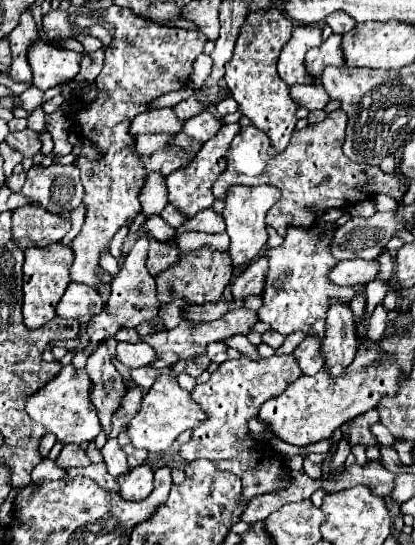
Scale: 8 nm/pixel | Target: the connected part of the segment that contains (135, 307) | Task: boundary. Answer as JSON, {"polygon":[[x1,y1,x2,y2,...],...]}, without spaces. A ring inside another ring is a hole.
{"polygon":[[144,233,144,235,136,241,136,245,132,247,130,255,126,257,126,261,124,261,118,277,112,281,112,295,110,295,106,307,102,309,102,313,100,313,98,317,94,315,94,317,90,319,90,325,88,325,88,329,86,329,86,333,90,335,90,345,86,347,86,353,92,353,94,347,96,347,96,343,114,337,114,333,116,333,120,327,132,327,132,329,134,329,134,327,138,327,140,323,150,321,150,323,154,325,154,331,156,331,156,333,158,333,158,331,166,331,164,323,160,323,162,319,158,317,160,305,156,303,154,279,146,273,148,269,144,269,144,255,146,255,146,249,148,249,150,239,152,239,152,237,150,237,148,233],[140,287,144,287,144,291,140,291]]}

